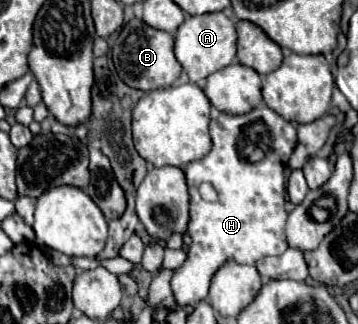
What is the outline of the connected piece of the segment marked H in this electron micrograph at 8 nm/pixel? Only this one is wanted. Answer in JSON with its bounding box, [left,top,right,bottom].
[171,105,297,307]

